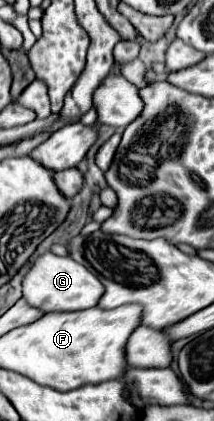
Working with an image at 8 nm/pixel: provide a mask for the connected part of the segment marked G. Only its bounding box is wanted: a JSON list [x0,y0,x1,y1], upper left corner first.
[24,253,104,313]

